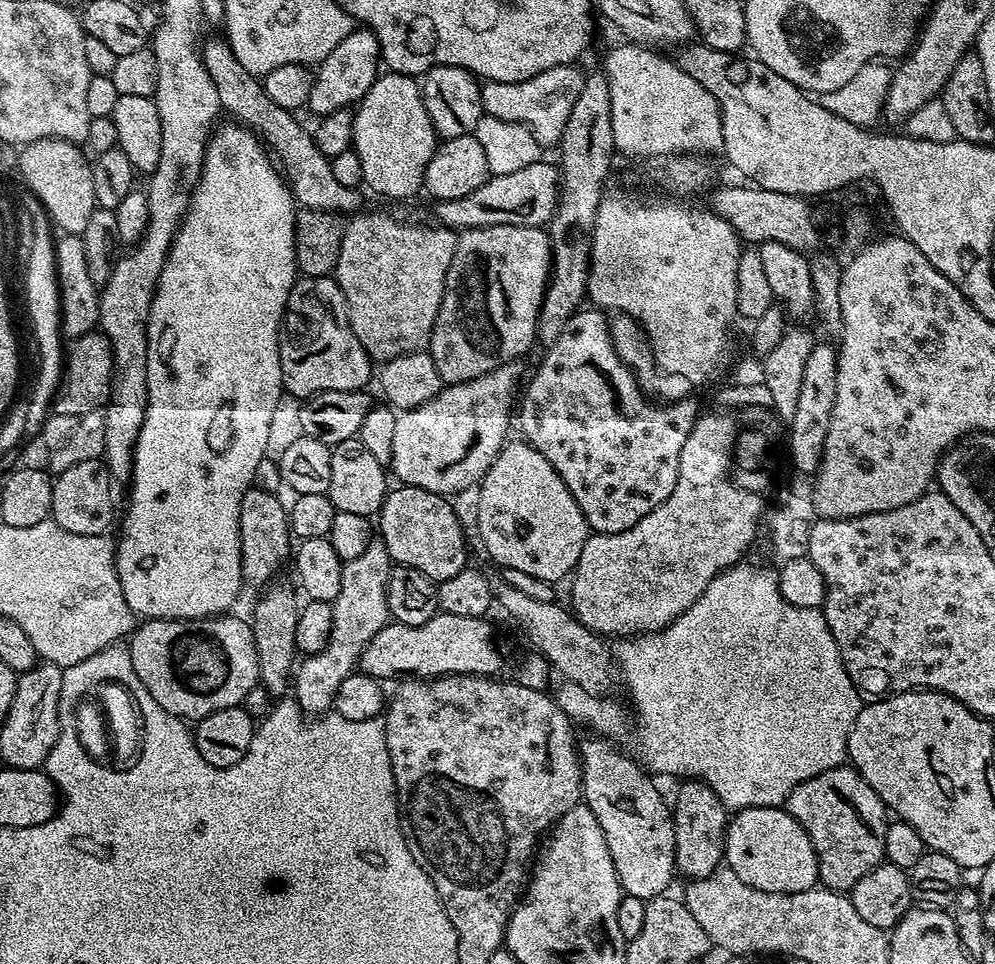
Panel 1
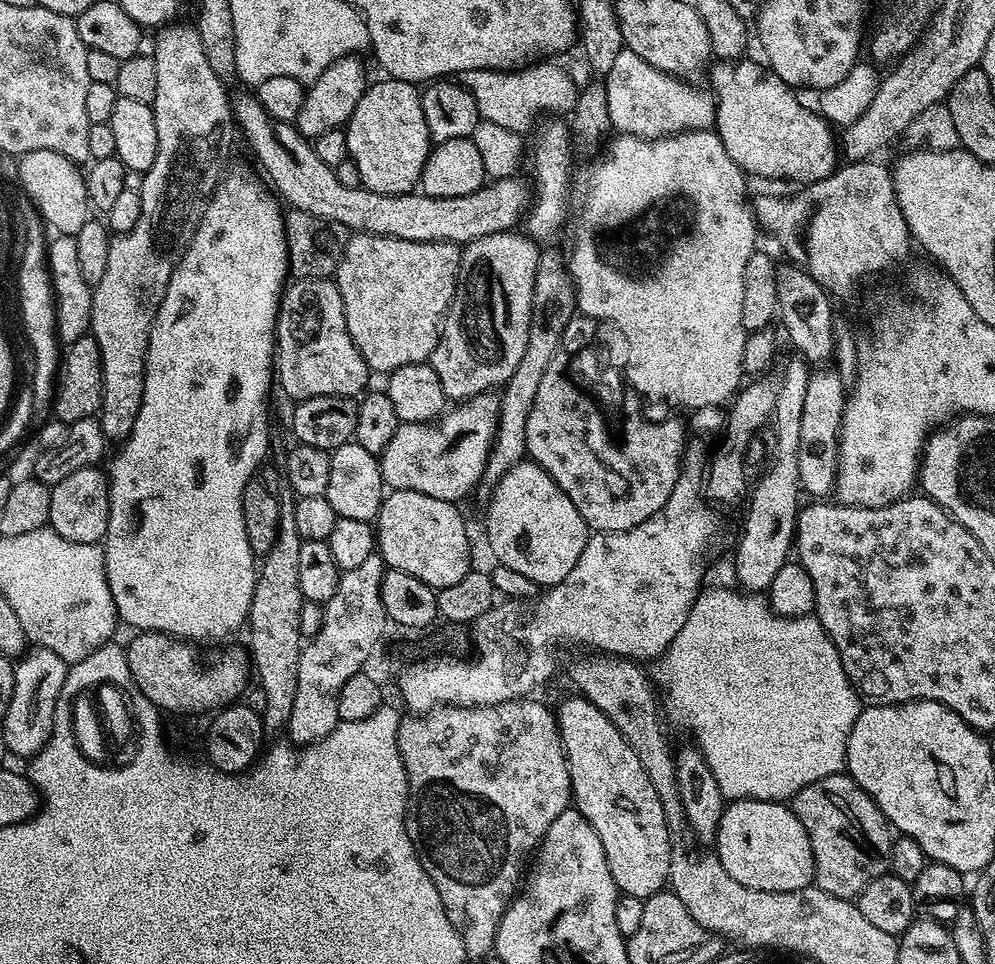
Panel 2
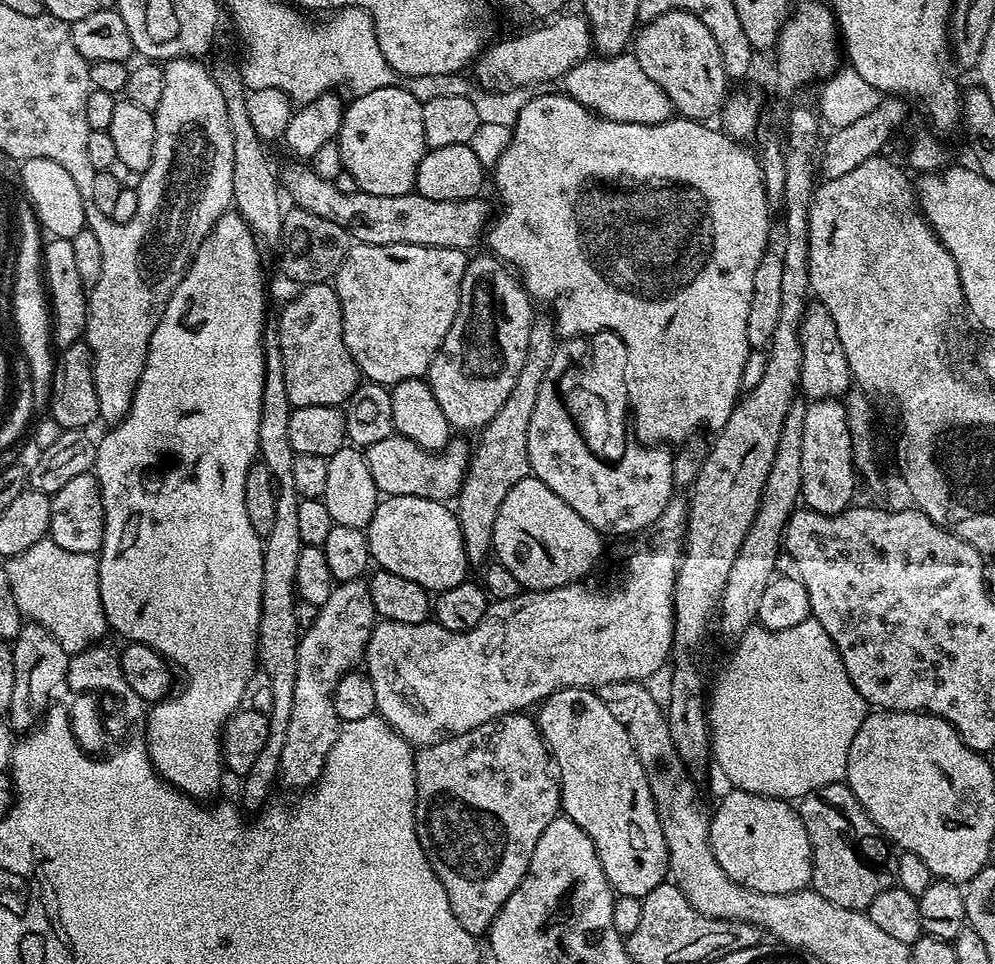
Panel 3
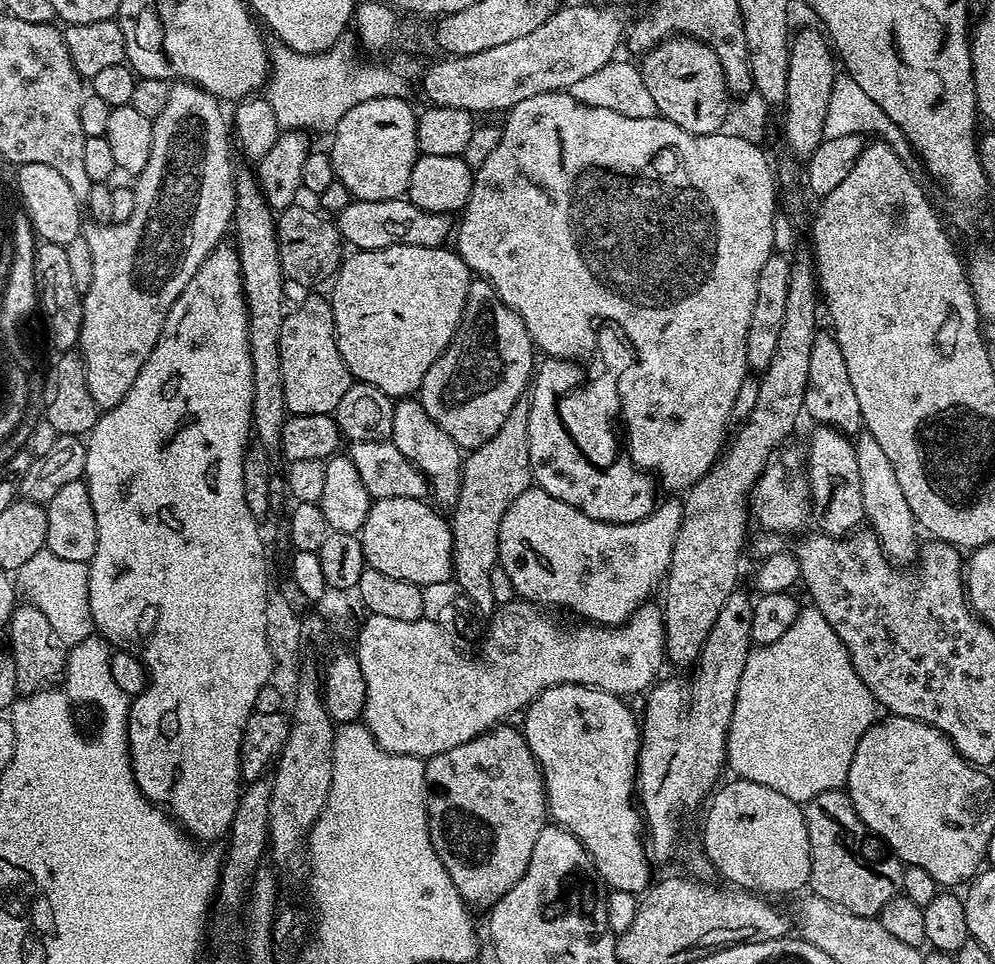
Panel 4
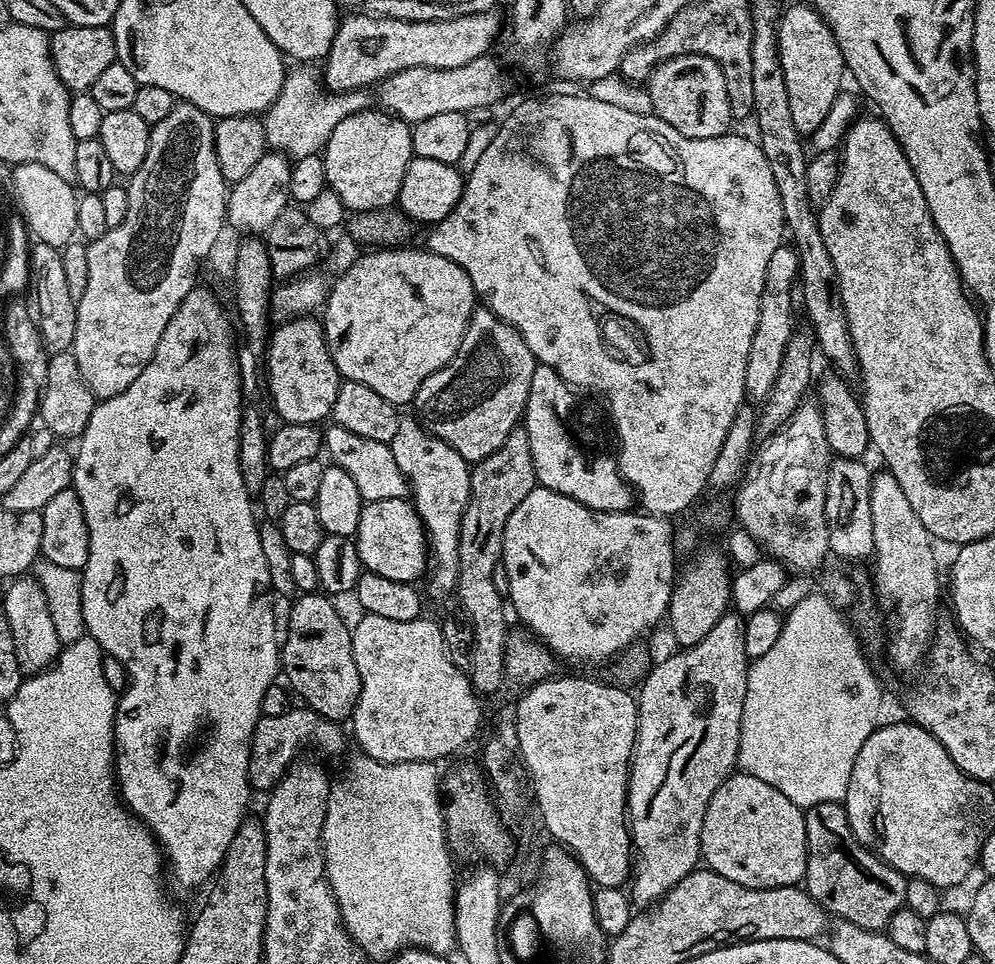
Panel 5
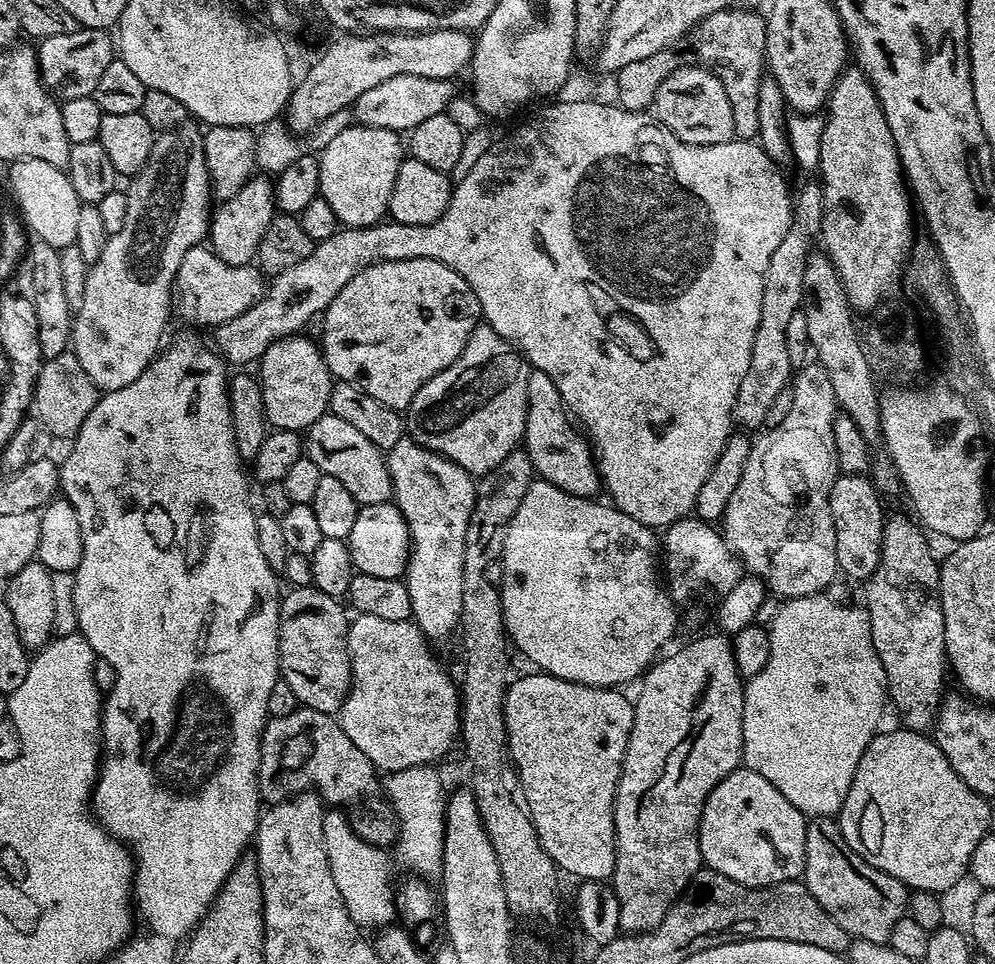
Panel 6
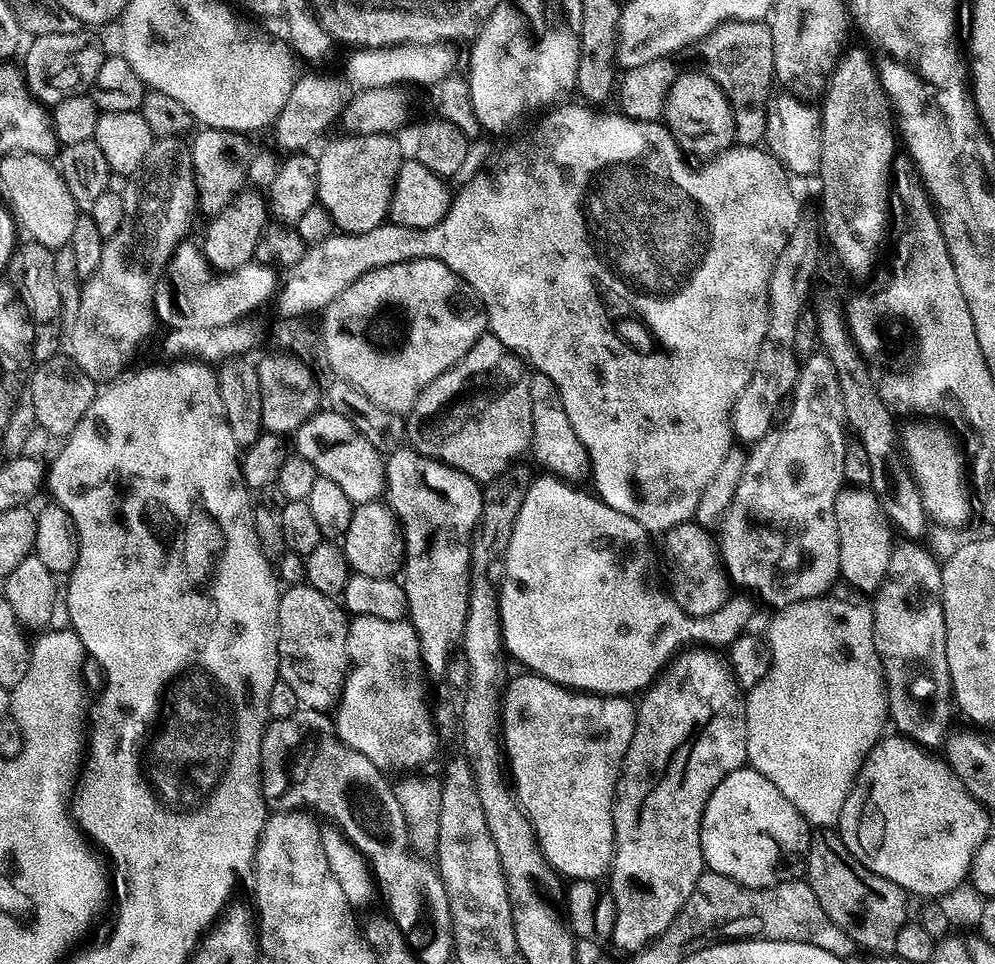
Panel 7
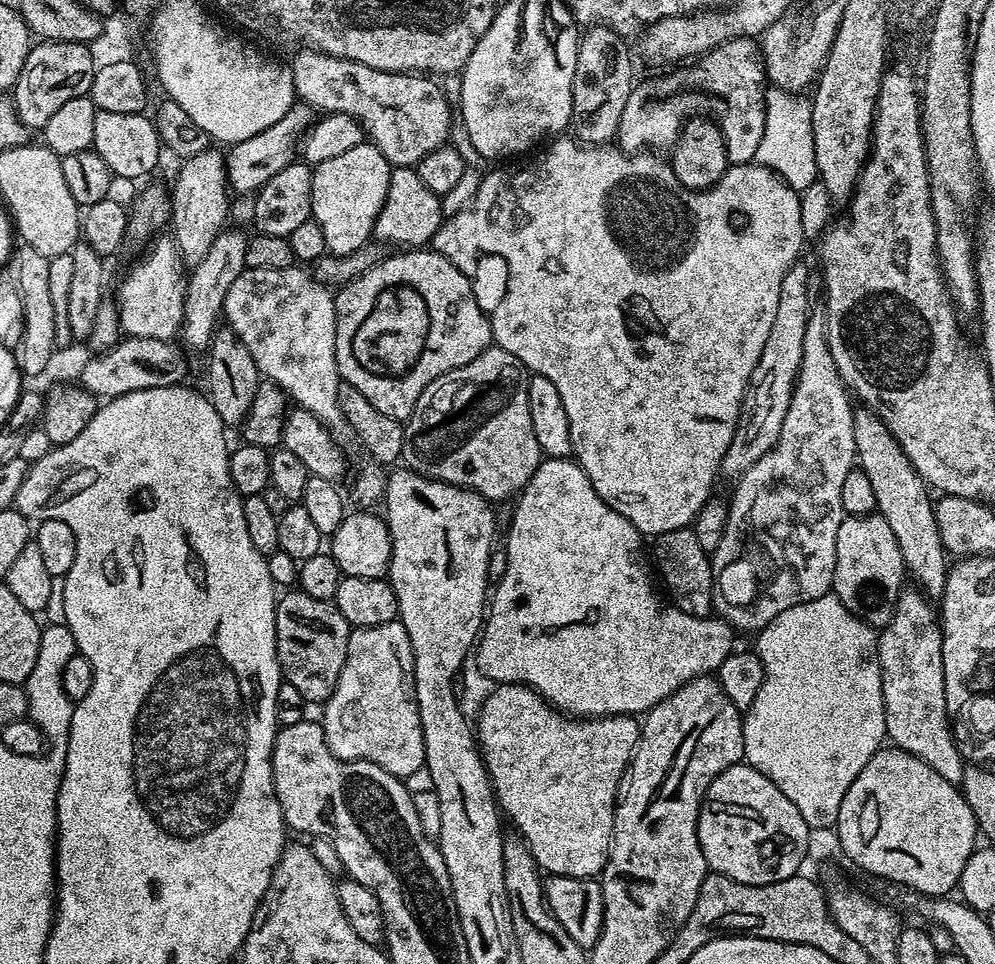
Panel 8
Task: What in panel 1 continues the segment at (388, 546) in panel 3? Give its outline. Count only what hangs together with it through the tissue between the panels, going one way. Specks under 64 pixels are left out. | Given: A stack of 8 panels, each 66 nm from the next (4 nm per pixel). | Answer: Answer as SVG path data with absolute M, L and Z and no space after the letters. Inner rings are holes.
M409 484L393 487L389 491L378 513L378 536L383 540L393 565L422 570L422 574L437 582L454 578L458 570L466 567L469 560L468 548L464 545L464 528L452 509L452 503L447 496Z

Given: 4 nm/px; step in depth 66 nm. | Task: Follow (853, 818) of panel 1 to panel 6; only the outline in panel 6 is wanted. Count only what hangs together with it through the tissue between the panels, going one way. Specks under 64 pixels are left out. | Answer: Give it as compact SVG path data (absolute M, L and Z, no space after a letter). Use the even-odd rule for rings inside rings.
M813 816L806 830L806 858L802 882L818 906L848 932L849 937L887 944L894 926L908 912L909 889L901 880L870 866L846 842L839 823L830 816Z

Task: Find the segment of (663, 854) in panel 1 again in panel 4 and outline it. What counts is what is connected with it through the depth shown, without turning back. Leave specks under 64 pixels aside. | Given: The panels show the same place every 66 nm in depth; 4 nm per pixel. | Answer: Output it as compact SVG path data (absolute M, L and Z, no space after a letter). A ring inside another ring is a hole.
M556 684L552 688L548 688L542 694L538 694L538 698L534 698L523 713L524 724L522 723L522 731L526 742L530 746L533 758L540 763L544 774L544 786L548 794L548 814L549 817L557 825L565 828L582 844L588 852L588 858L591 867L596 868L595 875L601 880L604 879L609 889L626 890L627 892L643 893L649 887L650 881L653 879L652 867L653 861L650 859L650 848L646 843L646 825L644 817L638 807L638 793L636 791L636 759L640 757L640 738L642 735L641 725L638 723L638 716L627 708L625 701L619 696L610 694L606 690L598 690L591 688L585 684Z

